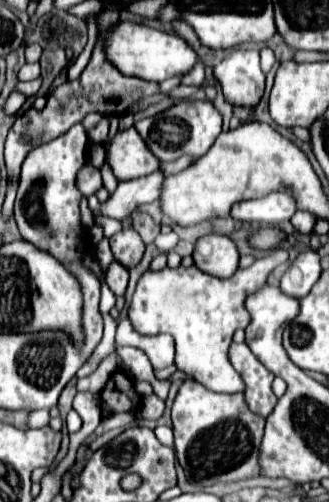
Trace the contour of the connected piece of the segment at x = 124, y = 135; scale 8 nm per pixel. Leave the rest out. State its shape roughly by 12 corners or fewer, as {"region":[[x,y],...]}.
{"region":[[135,128],[117,132],[107,158],[117,180],[159,170]]}

